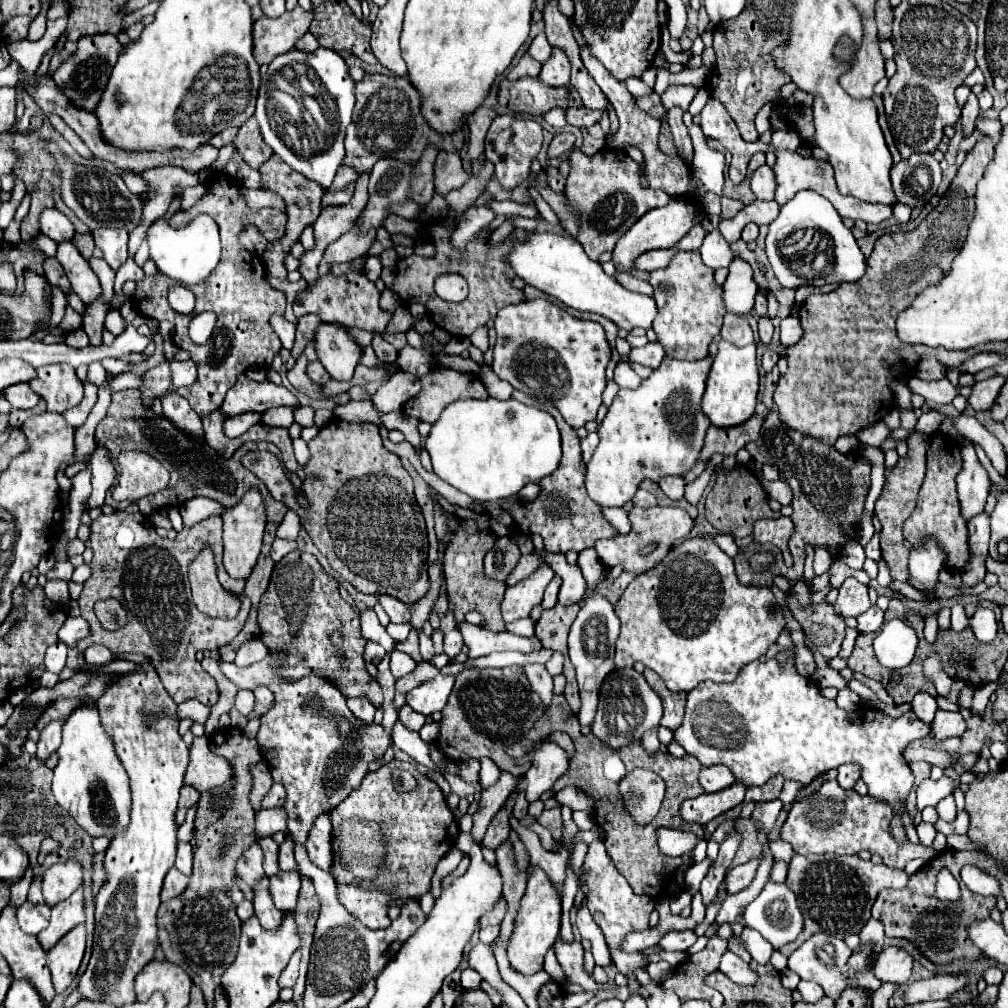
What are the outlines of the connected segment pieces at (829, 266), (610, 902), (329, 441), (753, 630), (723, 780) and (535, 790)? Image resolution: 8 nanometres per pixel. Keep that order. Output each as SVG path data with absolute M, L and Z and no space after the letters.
M799 191L795 195L795 199L791 199L789 203L785 203L781 207L779 217L769 225L765 251L767 251L767 259L773 267L777 281L781 283L781 287L791 287L791 289L797 289L801 285L821 287L827 283L857 281L865 275L865 257L863 257L861 249L857 247L853 233L843 225L835 207L827 199L819 197L819 193L815 193L815 191Z
M597 839L597 841L593 841L589 845L589 851L587 851L585 861L581 865L579 881L585 883L587 889L589 889L589 893L587 893L587 907L589 907L591 915L593 915L593 921L601 927L601 931L603 931L603 935L607 939L607 945L609 945L609 951L611 951L611 959L615 963L617 971L621 971L623 975L631 977L629 989L637 991L639 989L639 981L635 979L633 969L645 969L647 967L645 955L643 953L621 953L619 945L621 945L621 941L623 941L623 937L627 933L649 929L649 925L647 925L649 923L649 913L655 909L653 899L641 897L641 895L633 893L633 889L629 887L627 879L611 863L611 859L609 859L601 839Z
M331 419L323 429L319 429L317 437L309 441L311 457L305 465L305 481L303 491L309 499L311 507L303 509L297 503L297 495L293 487L285 483L285 471L275 461L275 455L269 451L249 451L243 455L241 463L251 473L255 473L269 493L293 509L303 529L313 539L315 547L327 557L329 565L347 579L361 593L387 593L391 597L403 599L421 599L429 591L429 575L427 575L427 529L425 517L413 495L413 479L403 469L397 455L389 453L383 443L379 427L375 423L349 423L343 419Z
M691 539L681 543L681 553L669 551L663 563L643 575L637 575L615 605L615 613L621 621L615 667L625 669L639 661L643 667L653 669L671 691L691 691L707 679L715 683L733 681L745 663L751 663L767 653L785 627L783 609L769 587L743 587L735 577L733 559L721 551L715 553L715 543L711 543L711 553L699 553L695 545L697 539Z
M715 765L715 767L703 767L699 773L699 781L707 793L717 793L731 787L735 783L735 777L727 767Z
M543 741L543 745L535 751L533 765L525 773L525 793L527 801L537 801L545 791L553 787L553 783L567 773L571 757L565 749L561 749L555 743Z

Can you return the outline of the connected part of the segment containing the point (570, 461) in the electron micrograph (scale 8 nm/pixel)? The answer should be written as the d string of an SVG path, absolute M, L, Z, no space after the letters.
M543 404L539 407L555 417L557 427L561 431L561 443L563 443L561 463L551 475L547 475L539 481L541 495L533 503L517 505L515 509L509 509L509 505L507 505L505 509L501 509L499 501L491 501L491 503L487 503L489 515L499 515L499 513L507 511L513 517L515 527L519 527L523 533L539 533L543 537L545 549L551 553L567 553L569 549L583 551L585 547L593 547L593 543L601 537L615 537L617 531L601 517L597 503L591 501L591 497L587 495L585 465L581 461L581 447L579 447L577 433L565 423L565 419L561 417L561 413L555 407Z

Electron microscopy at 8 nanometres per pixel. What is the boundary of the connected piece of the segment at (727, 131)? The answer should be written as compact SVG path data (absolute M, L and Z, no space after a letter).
M717 101L717 105L705 105L705 107L703 107L703 111L701 111L701 129L703 129L703 133L705 133L707 137L719 141L719 143L733 155L731 165L729 165L729 177L731 177L733 183L741 183L741 181L737 181L737 175L745 175L745 173L747 173L747 163L749 163L749 159L751 159L757 151L767 151L767 145L765 145L763 141L747 143L747 141L741 139L735 121L731 119L731 115L727 113L727 109L725 109L719 101Z

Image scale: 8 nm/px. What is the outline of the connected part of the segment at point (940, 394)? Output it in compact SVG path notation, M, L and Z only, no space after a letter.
M917 377L909 379L909 387L913 393L925 397L927 403L931 405L947 405L953 401L953 397L959 393L963 397L971 395L971 387L959 387L959 385L951 385L947 379L939 379L939 381L921 381Z

